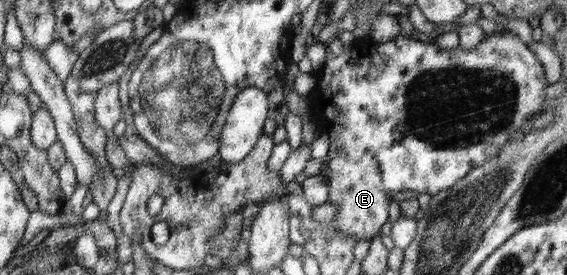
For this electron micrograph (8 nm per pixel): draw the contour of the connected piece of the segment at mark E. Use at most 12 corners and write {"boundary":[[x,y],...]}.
{"boundary":[[506,29],[473,50],[326,44],[325,222],[372,240],[544,102]]}

